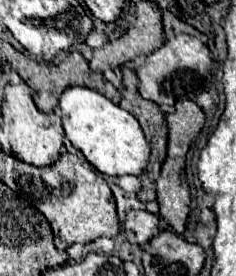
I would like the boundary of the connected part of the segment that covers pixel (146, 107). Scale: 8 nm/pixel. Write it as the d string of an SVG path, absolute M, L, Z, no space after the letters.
M124 66L122 68L122 80L124 80L124 88L122 88L120 106L124 110L128 110L140 122L140 126L146 134L146 140L152 146L152 156L150 156L148 168L146 168L146 172L142 172L138 176L142 182L142 190L138 192L138 200L140 202L152 202L152 200L156 200L156 178L158 178L162 162L166 158L166 146L168 146L166 118L154 102L144 100L140 96L138 78L136 78L134 70Z

